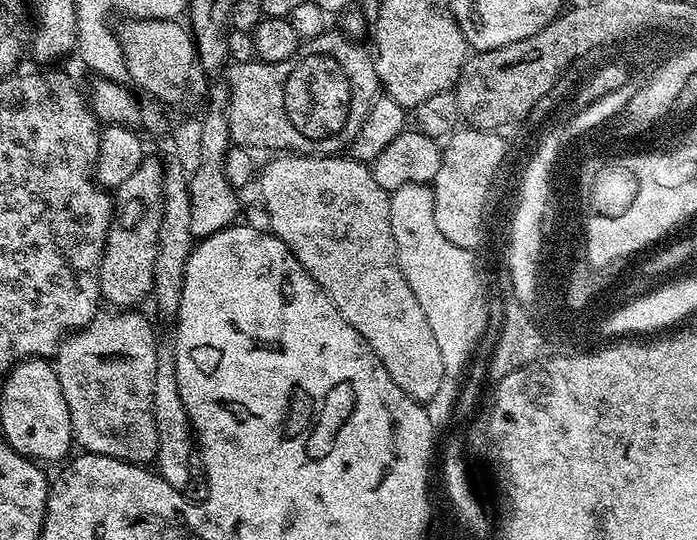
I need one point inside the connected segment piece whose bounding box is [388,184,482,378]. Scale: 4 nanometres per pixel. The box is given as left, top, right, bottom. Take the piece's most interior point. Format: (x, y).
(441, 278)

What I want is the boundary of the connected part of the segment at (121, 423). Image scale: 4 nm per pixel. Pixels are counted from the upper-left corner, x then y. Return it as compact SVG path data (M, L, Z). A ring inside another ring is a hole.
M97 311L86 327L68 333L56 349L54 367L70 410L72 439L85 452L148 466L158 454L154 422L158 339L142 311L104 311Z

